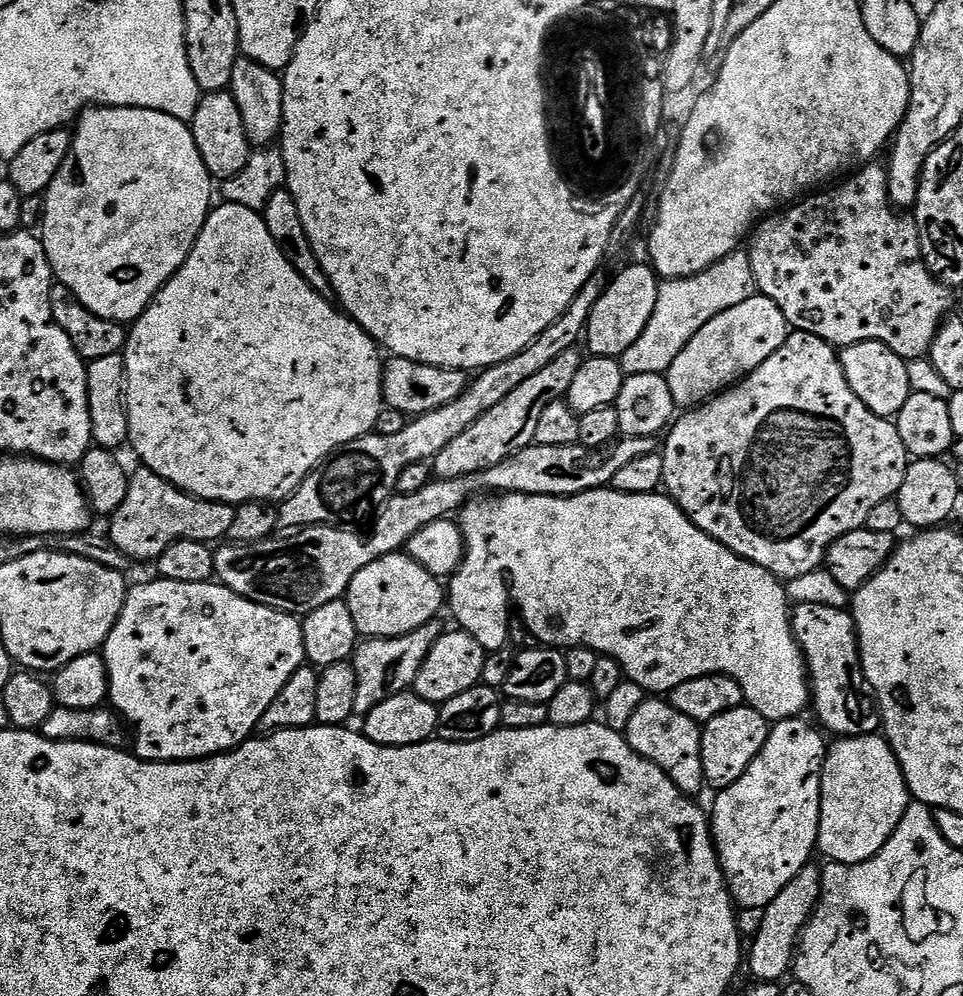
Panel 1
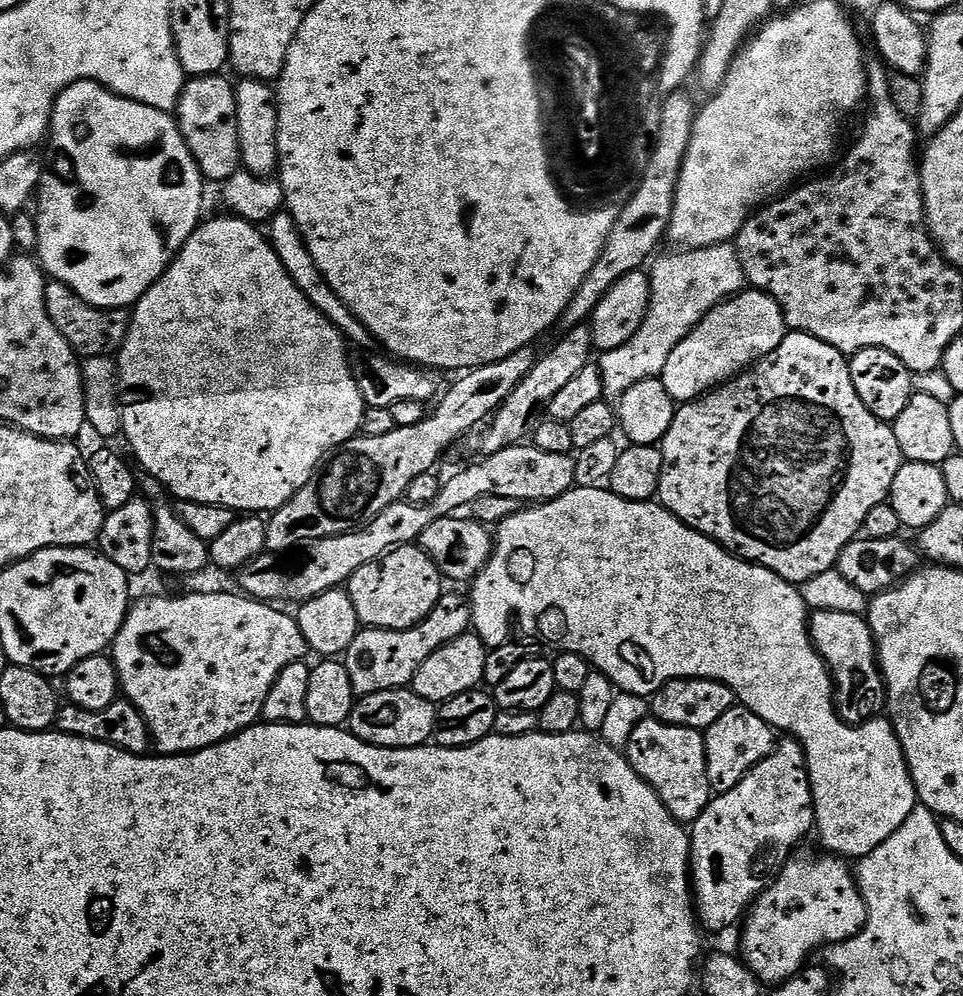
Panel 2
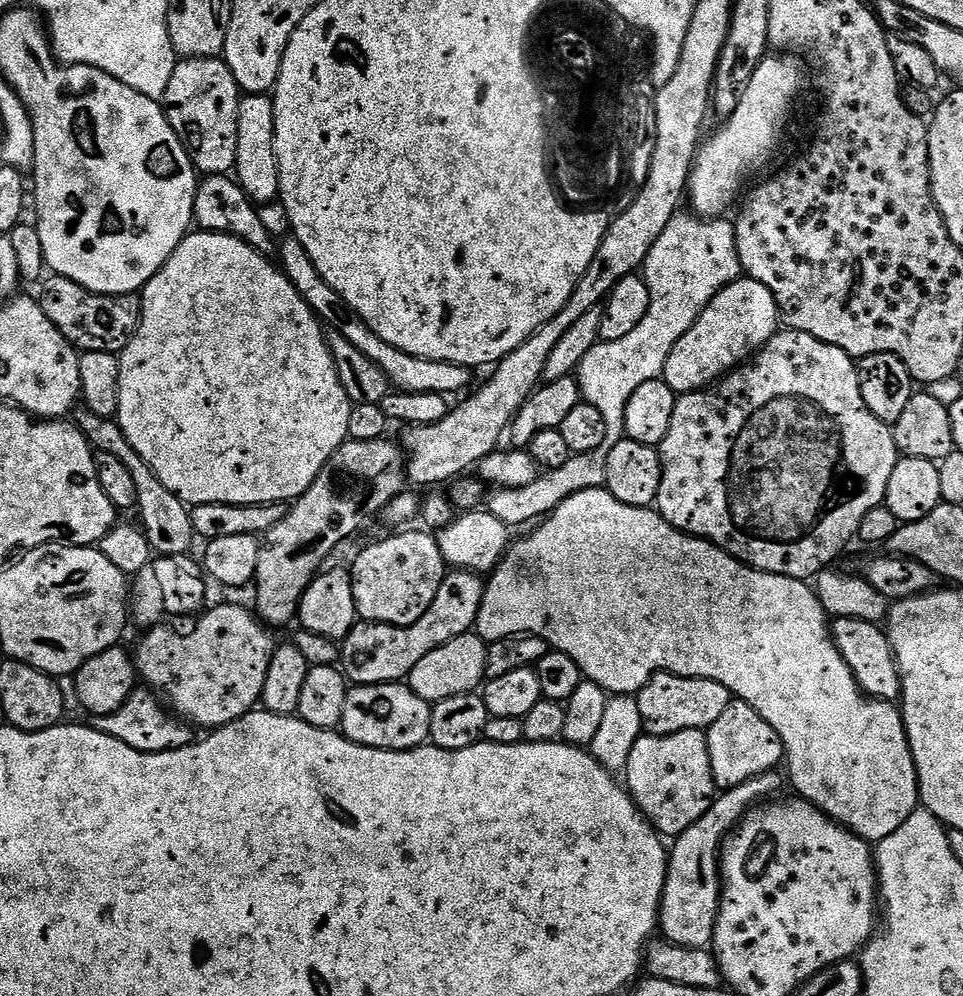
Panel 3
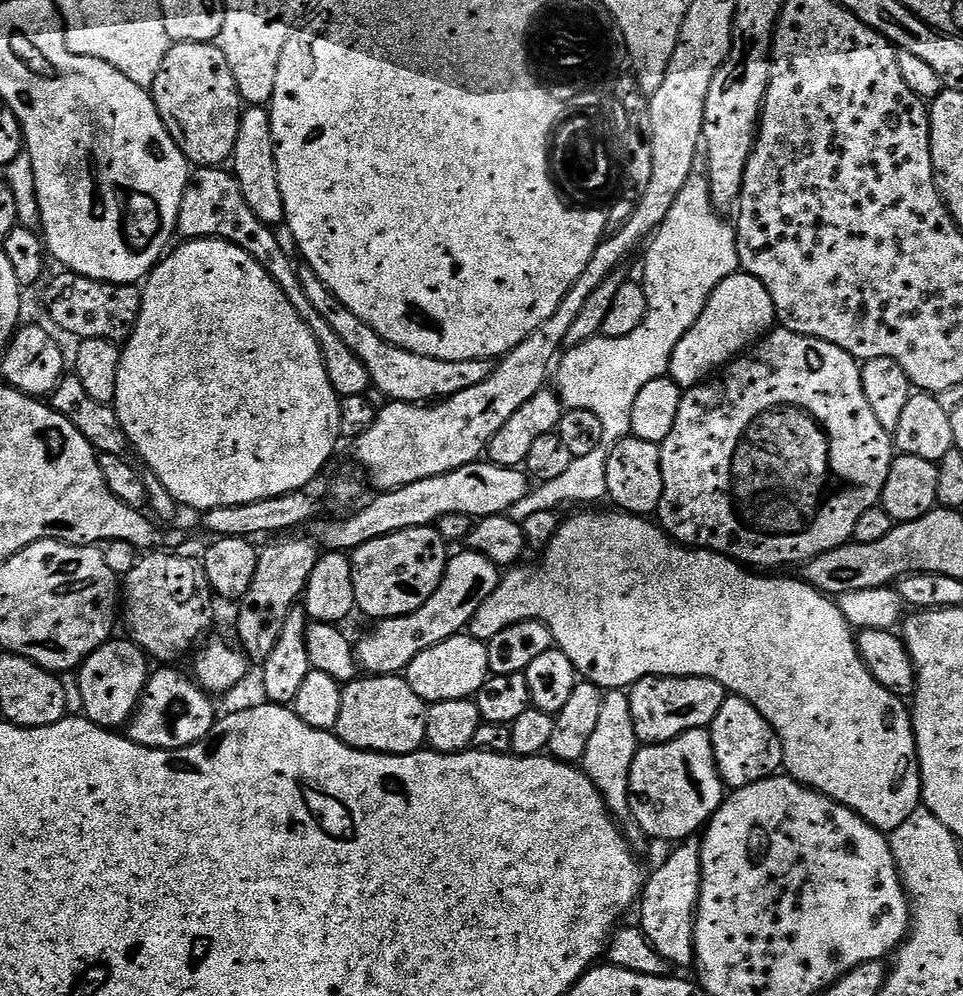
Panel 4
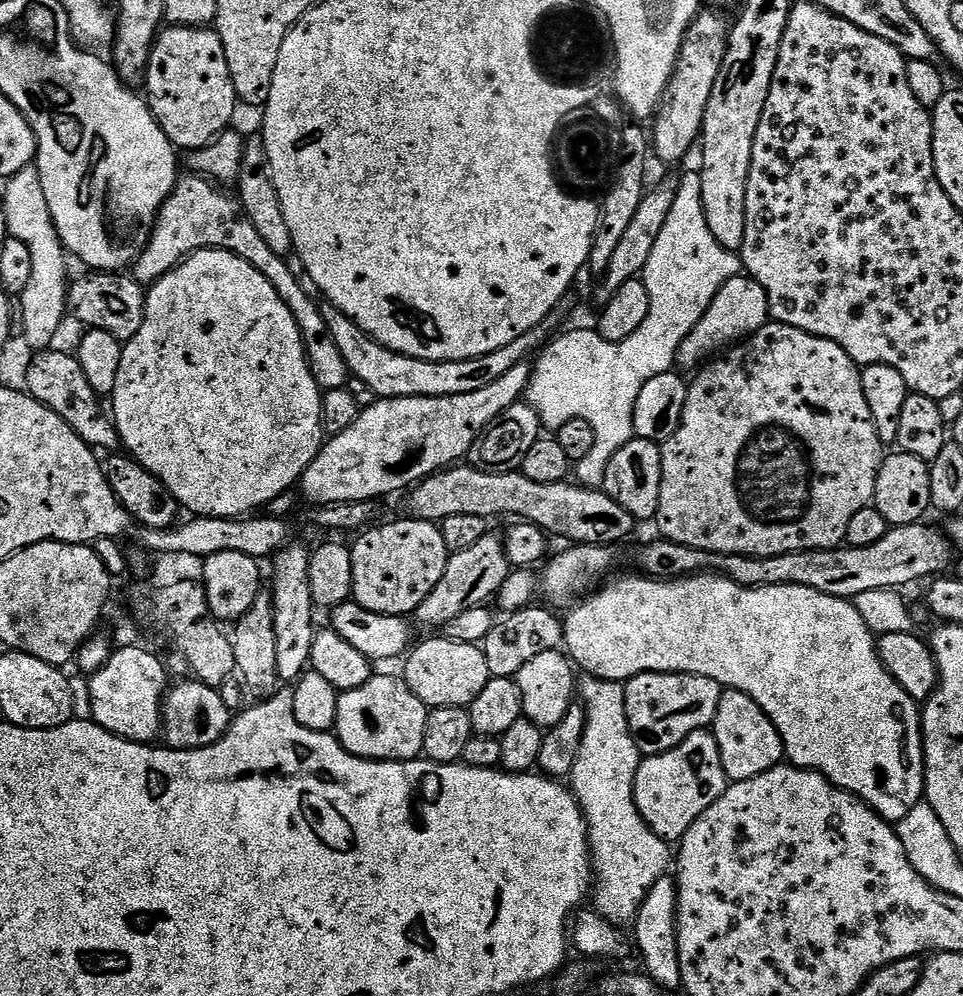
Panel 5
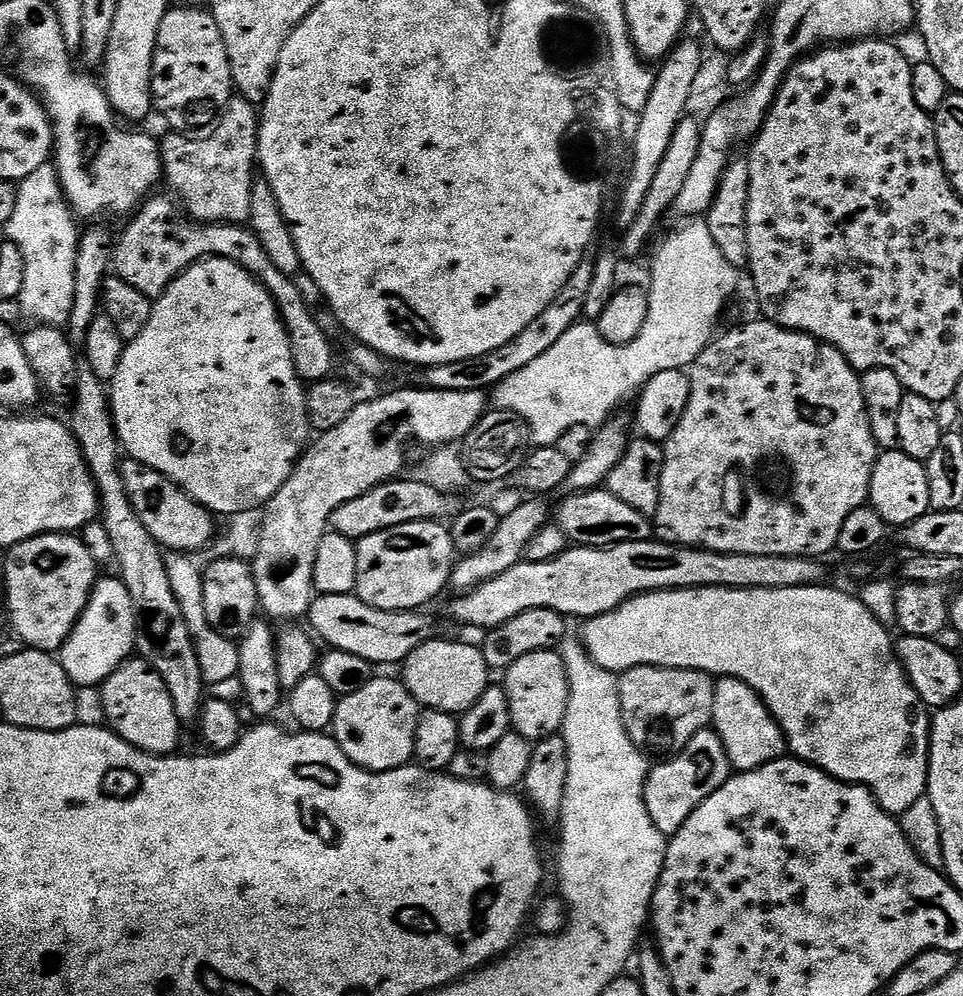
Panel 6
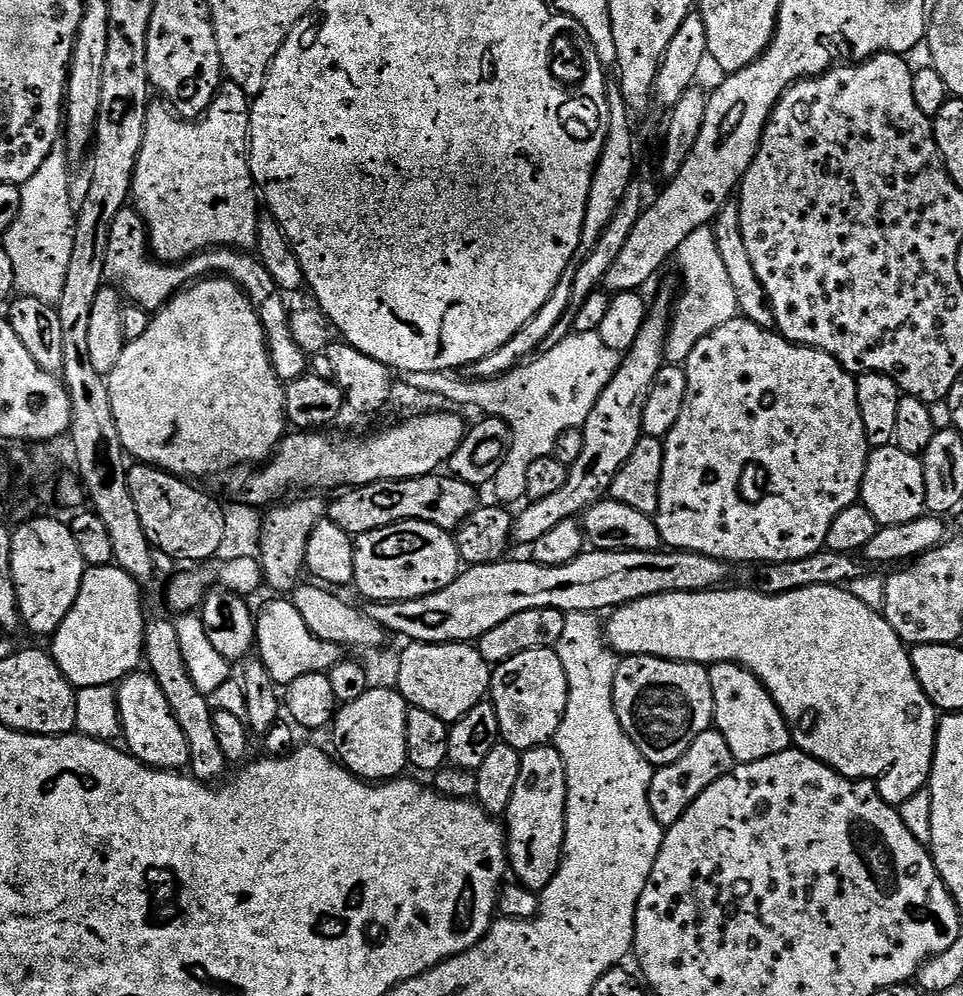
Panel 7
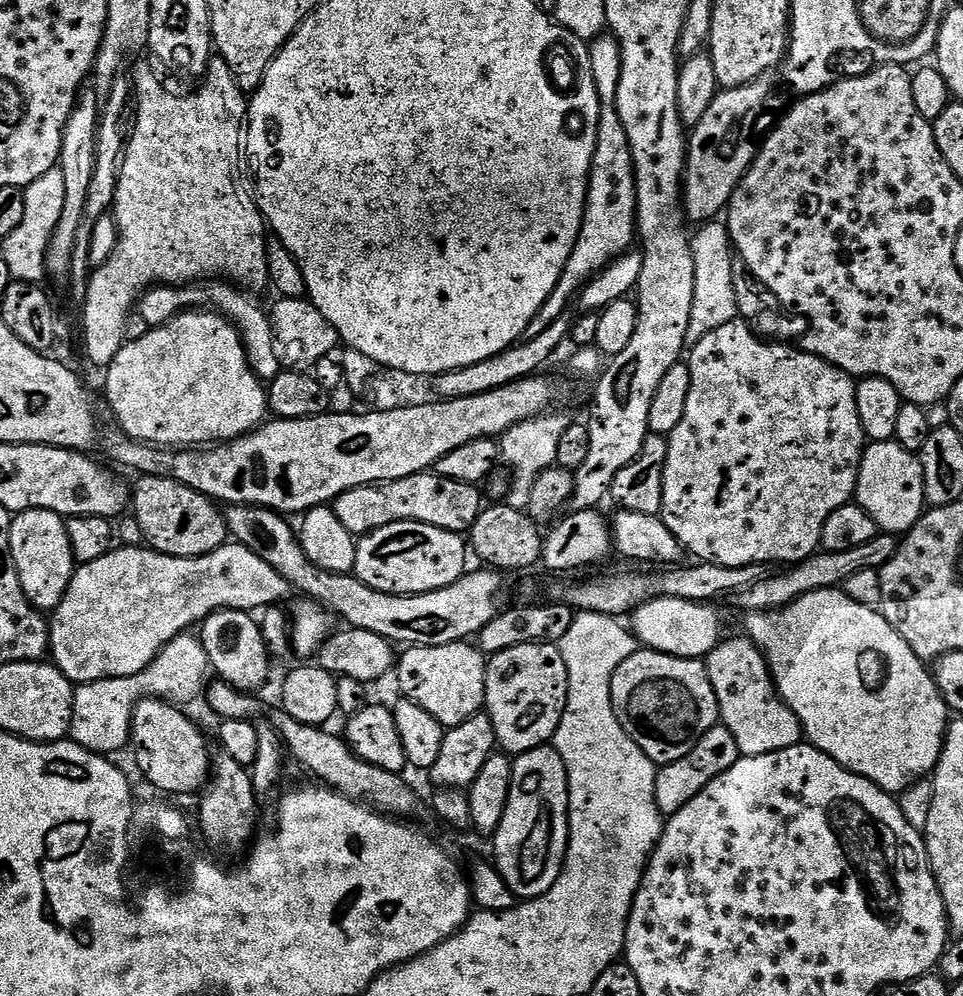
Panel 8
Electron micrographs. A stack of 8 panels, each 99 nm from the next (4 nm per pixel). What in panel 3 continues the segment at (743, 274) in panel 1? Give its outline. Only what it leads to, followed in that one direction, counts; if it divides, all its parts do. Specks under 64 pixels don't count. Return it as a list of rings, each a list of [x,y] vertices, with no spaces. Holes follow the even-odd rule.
[[[677,214],[662,230],[662,235],[650,246],[650,254],[644,259],[642,275],[650,290],[650,310],[646,310],[646,318],[626,334],[626,338],[606,340],[590,350],[586,358],[582,358],[578,369],[580,394],[583,403],[594,406],[594,410],[602,413],[606,421],[606,438],[609,445],[625,439],[624,419],[626,418],[626,402],[630,402],[630,394],[638,390],[645,382],[663,377],[666,358],[670,358],[670,350],[682,338],[690,326],[701,316],[702,310],[728,284],[741,279],[742,269],[738,258],[736,226],[728,218],[701,218],[695,214]]]

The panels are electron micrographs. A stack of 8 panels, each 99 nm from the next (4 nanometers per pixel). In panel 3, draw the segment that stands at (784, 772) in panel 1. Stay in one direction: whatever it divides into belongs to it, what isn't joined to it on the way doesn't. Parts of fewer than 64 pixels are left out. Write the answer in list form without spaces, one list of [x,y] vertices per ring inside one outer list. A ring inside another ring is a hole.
[[[774,771],[762,774],[742,786],[721,791],[713,800],[710,810],[706,810],[706,814],[702,814],[694,826],[671,841],[658,925],[665,941],[684,948],[707,949],[711,945],[720,909],[720,849],[736,825],[743,820],[745,812],[775,797],[783,784],[785,787],[785,777],[779,771]]]

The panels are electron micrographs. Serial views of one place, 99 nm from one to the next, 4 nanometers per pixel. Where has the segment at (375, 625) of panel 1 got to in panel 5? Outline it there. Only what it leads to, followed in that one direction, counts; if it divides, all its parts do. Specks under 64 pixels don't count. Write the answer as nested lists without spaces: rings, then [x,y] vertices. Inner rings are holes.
[[[403,519],[381,528],[369,527],[361,531],[355,537],[356,544],[351,545],[351,599],[374,614],[411,617],[430,590],[438,586],[446,570],[450,553],[439,527],[426,520]]]

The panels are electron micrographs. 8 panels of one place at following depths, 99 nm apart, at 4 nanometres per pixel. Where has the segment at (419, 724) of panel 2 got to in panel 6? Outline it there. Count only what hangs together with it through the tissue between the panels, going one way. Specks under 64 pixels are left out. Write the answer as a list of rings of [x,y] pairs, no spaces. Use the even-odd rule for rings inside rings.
[[[377,675],[362,690],[337,699],[330,732],[348,761],[367,772],[403,768],[414,760],[414,734],[421,711],[421,704],[399,679]]]

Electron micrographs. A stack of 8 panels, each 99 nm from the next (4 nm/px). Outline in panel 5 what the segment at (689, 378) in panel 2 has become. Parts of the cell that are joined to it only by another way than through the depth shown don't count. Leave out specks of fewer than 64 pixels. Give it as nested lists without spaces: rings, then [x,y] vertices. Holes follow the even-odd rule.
[[[747,274],[734,276],[718,290],[698,324],[687,334],[678,348],[676,364],[681,369],[699,369],[709,358],[753,336],[769,320],[766,290],[762,290],[762,286],[758,286],[758,282]]]

